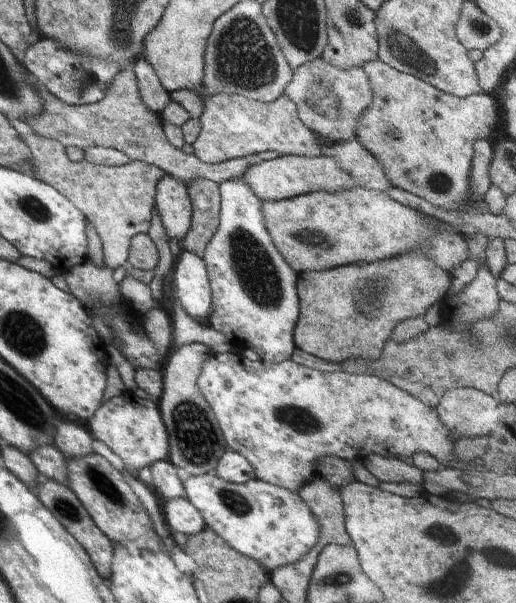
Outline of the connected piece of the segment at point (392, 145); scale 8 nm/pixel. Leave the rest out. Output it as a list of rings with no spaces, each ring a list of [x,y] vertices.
[[[376,59],[369,63],[362,65],[362,70],[365,72],[370,88],[372,90],[372,100],[369,107],[360,115],[358,126],[356,129],[357,140],[378,162],[384,169],[384,174],[388,177],[389,183],[396,188],[405,190],[414,196],[420,197],[422,200],[433,204],[436,208],[441,208],[445,211],[464,211],[467,213],[491,213],[489,212],[486,203],[483,199],[476,199],[472,196],[470,173],[472,168],[472,159],[474,156],[474,143],[478,139],[488,139],[493,134],[495,127],[498,124],[498,113],[496,108],[496,100],[492,95],[486,93],[473,94],[467,97],[457,97],[439,91],[437,88],[430,86],[428,83],[421,81],[415,76],[398,72],[391,66],[384,64],[382,61]]]

